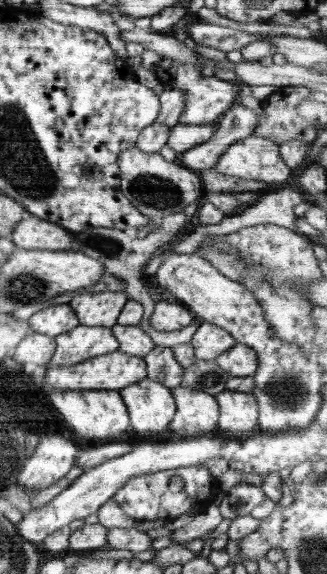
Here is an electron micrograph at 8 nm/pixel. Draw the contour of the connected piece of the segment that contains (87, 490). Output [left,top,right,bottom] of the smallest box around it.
[16,437,230,546]

